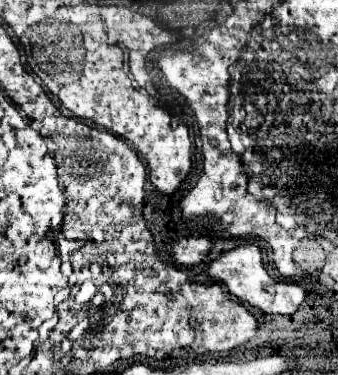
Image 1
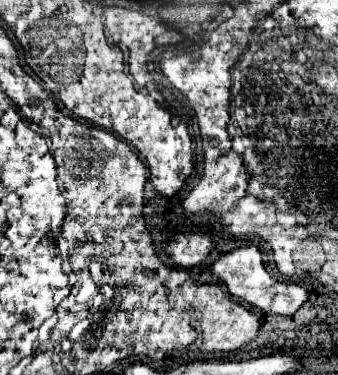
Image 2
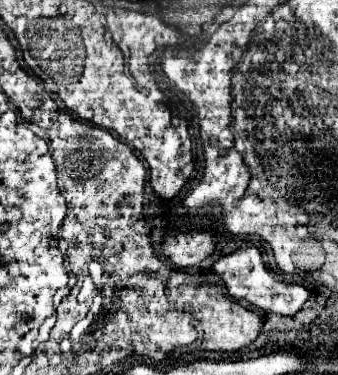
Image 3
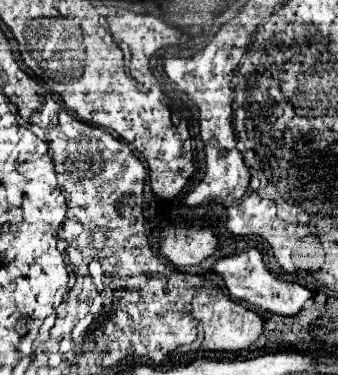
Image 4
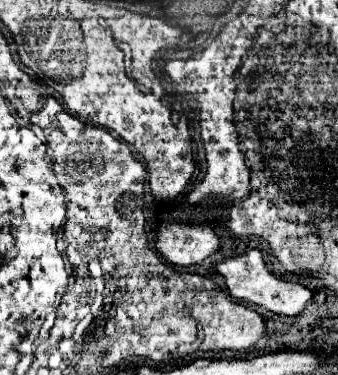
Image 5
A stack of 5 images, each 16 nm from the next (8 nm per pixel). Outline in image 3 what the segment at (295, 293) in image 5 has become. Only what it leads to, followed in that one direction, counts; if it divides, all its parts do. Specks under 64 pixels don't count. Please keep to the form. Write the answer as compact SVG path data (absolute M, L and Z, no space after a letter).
M244 248L244 250L238 250L234 254L228 254L228 256L222 256L216 264L214 264L214 272L218 276L222 276L228 292L232 298L238 298L238 300L246 300L250 304L254 304L256 308L268 312L268 314L282 314L282 316L294 316L302 306L304 302L310 298L310 292L300 286L300 284L286 284L286 282L280 282L276 280L264 266L262 262L262 254L258 252L258 248Z

